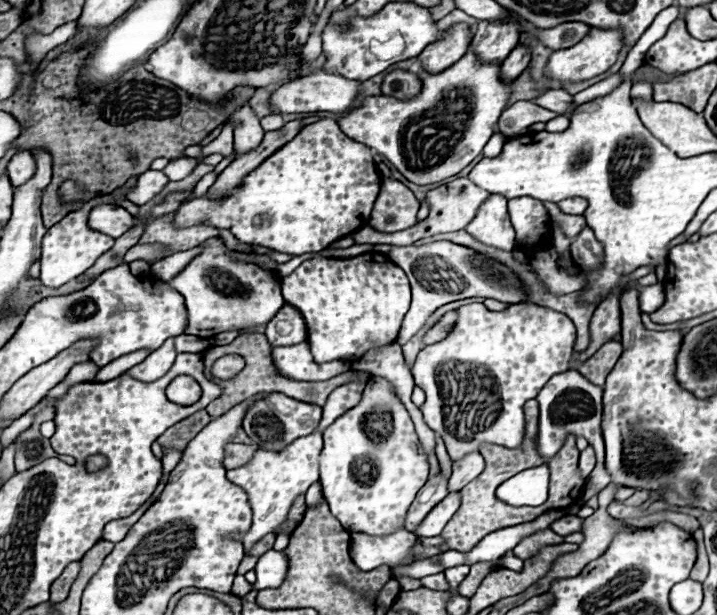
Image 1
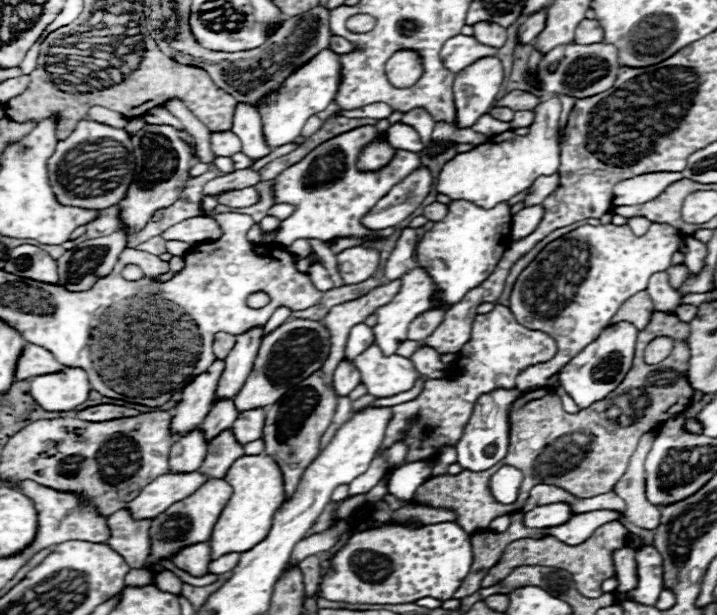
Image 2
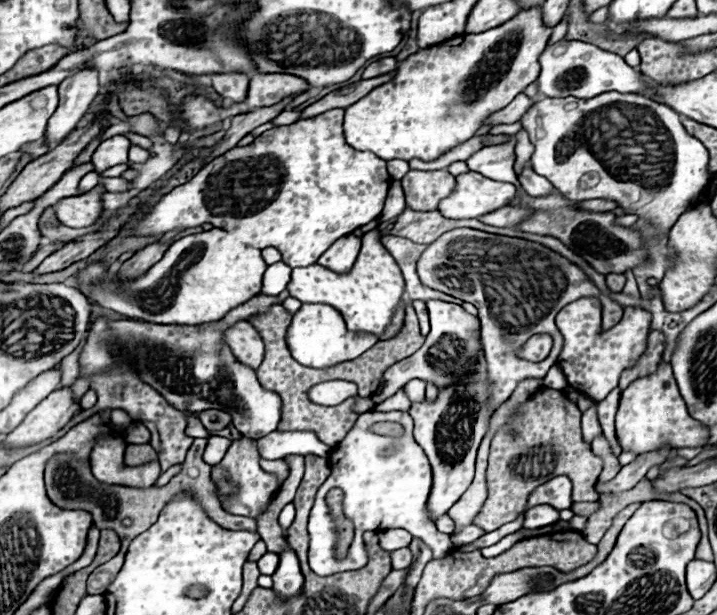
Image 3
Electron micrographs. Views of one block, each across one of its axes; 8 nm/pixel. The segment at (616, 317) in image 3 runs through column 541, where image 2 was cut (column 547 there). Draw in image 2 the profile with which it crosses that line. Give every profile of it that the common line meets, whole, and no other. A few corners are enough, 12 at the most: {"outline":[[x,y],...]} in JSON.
{"outline":[[614,224],[546,244],[510,310],[558,352],[516,378],[544,388],[598,338],[680,234]]}

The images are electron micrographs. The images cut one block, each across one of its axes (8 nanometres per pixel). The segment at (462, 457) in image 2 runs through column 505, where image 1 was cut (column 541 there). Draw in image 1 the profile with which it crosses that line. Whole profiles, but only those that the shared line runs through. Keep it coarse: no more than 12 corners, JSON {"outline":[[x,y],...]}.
{"outline":[[576,370],[536,396],[536,450],[552,458],[566,436],[596,452],[580,502],[610,484],[600,432],[602,388]]}

